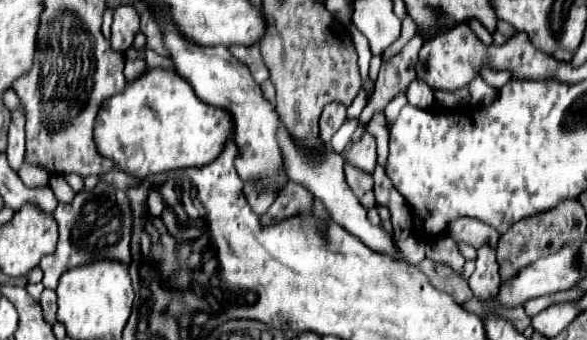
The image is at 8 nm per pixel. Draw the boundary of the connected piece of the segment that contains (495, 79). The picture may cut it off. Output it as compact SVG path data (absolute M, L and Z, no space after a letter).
M485 72L485 76L481 76L481 78L483 78L487 84L501 88L511 76L509 76L507 72Z

